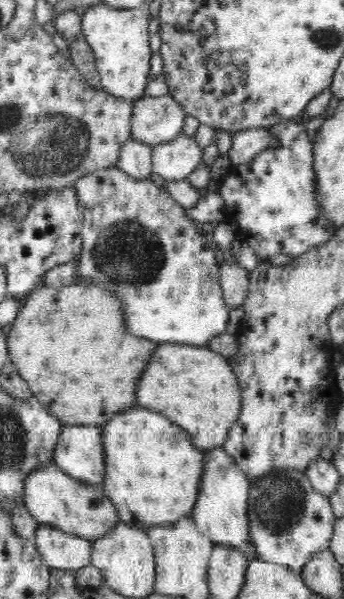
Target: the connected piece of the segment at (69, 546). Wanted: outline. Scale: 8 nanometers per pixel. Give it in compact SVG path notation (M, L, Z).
M40 524L33 538L43 564L55 570L82 570L91 563L92 540Z

